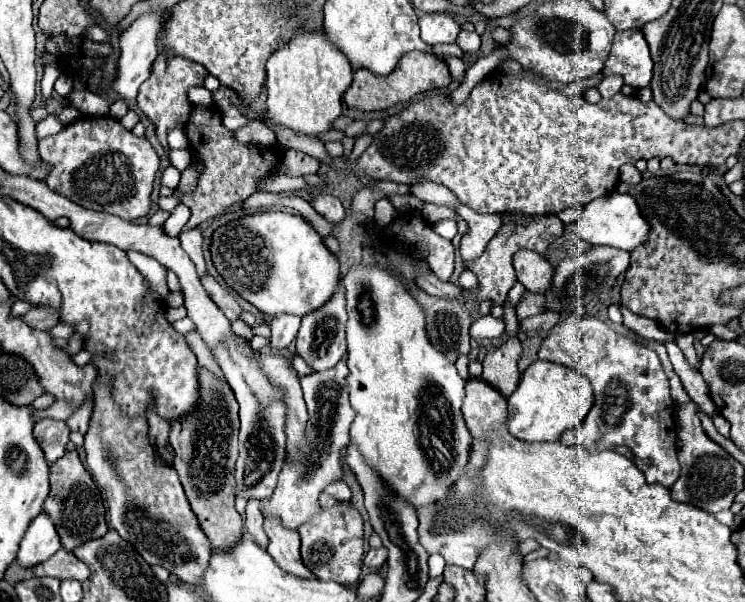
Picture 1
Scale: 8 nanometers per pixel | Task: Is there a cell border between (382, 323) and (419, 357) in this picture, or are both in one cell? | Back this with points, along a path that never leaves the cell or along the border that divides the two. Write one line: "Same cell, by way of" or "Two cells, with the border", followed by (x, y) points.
Same cell, by way of (401, 336)

